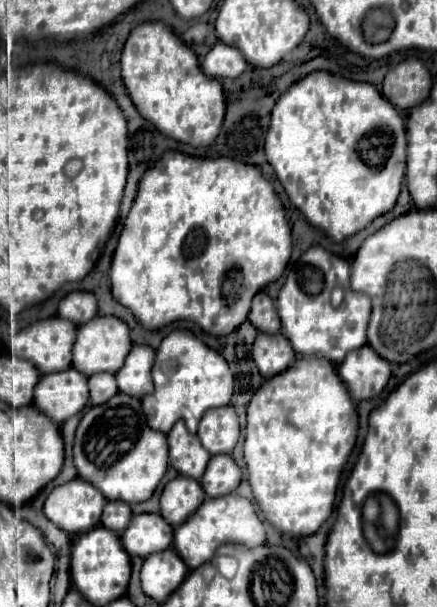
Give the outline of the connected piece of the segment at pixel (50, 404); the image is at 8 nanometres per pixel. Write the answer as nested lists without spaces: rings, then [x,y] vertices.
[[[77,369],[41,375],[35,391],[35,407],[53,423],[63,425],[69,417],[77,415],[89,401],[87,377]]]

